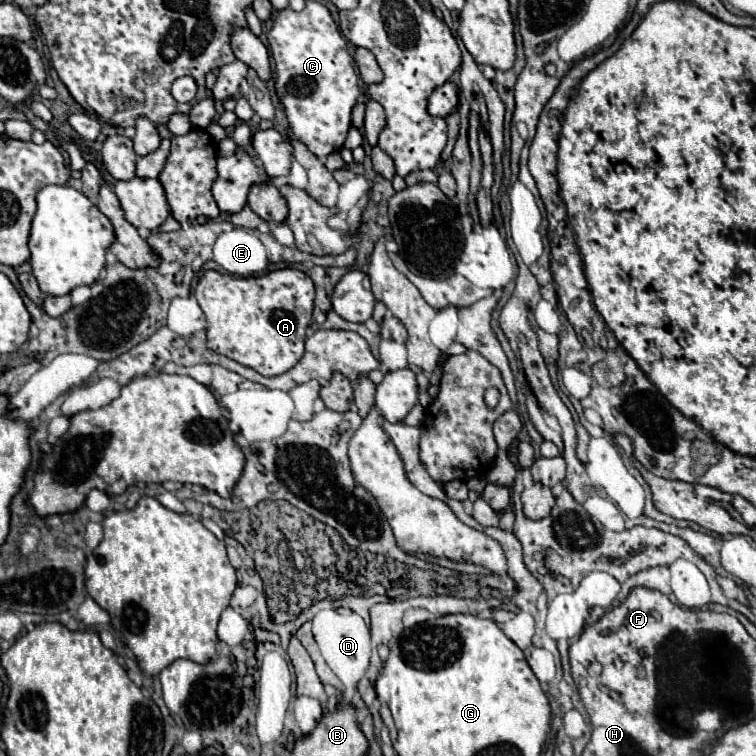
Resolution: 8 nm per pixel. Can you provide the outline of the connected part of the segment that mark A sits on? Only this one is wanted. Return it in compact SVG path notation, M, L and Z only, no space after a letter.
M284 268L264 276L238 278L206 270L194 288L194 298L206 316L208 348L214 352L254 368L262 376L284 374L302 358L314 302L314 284L304 272Z

